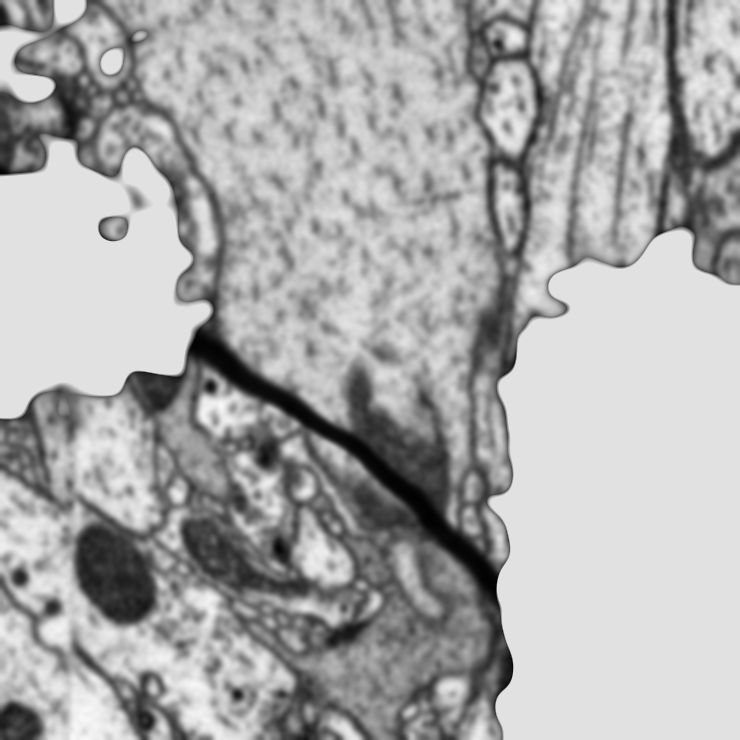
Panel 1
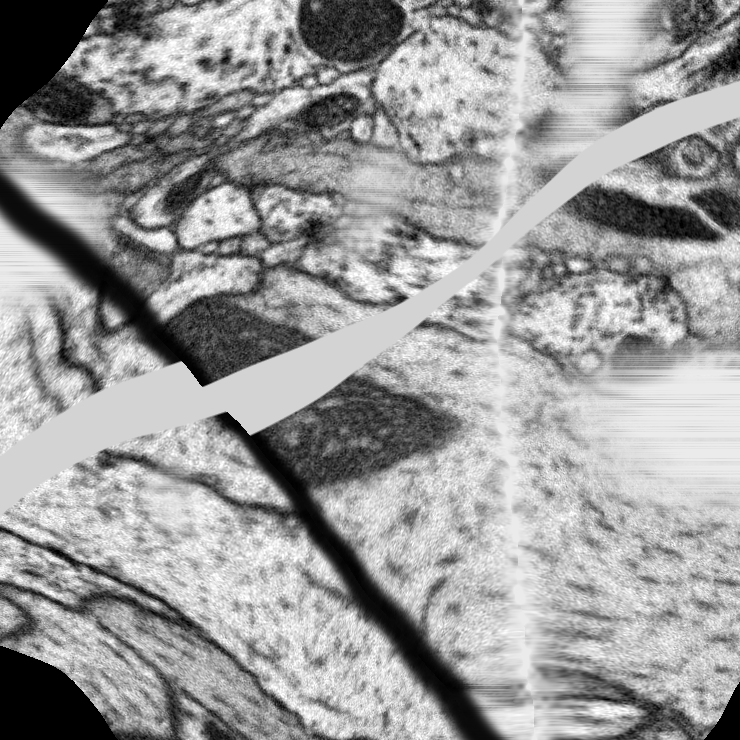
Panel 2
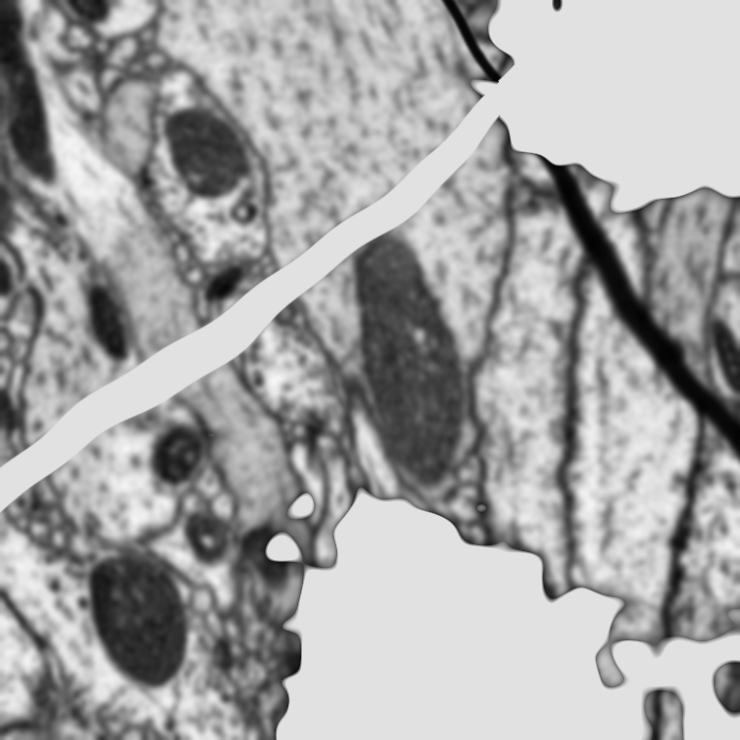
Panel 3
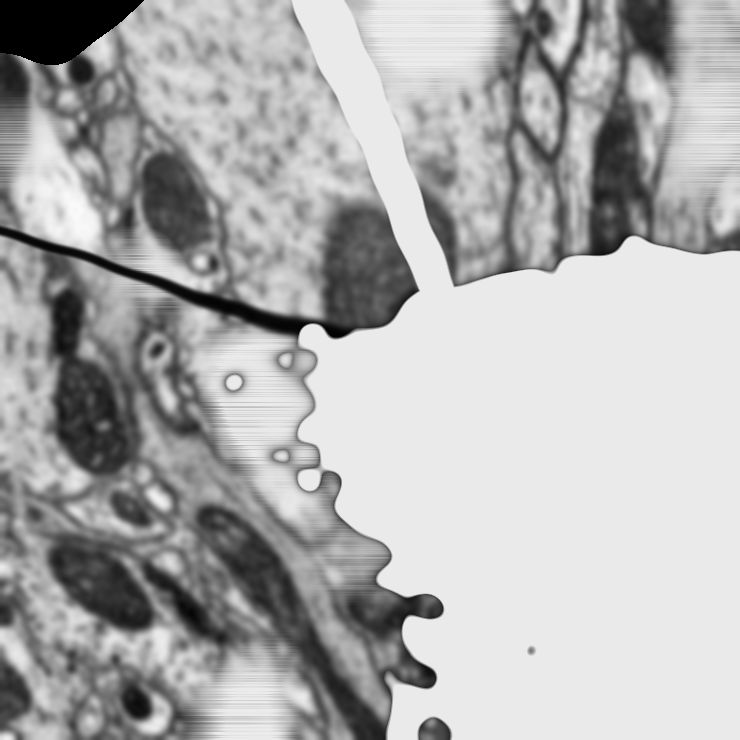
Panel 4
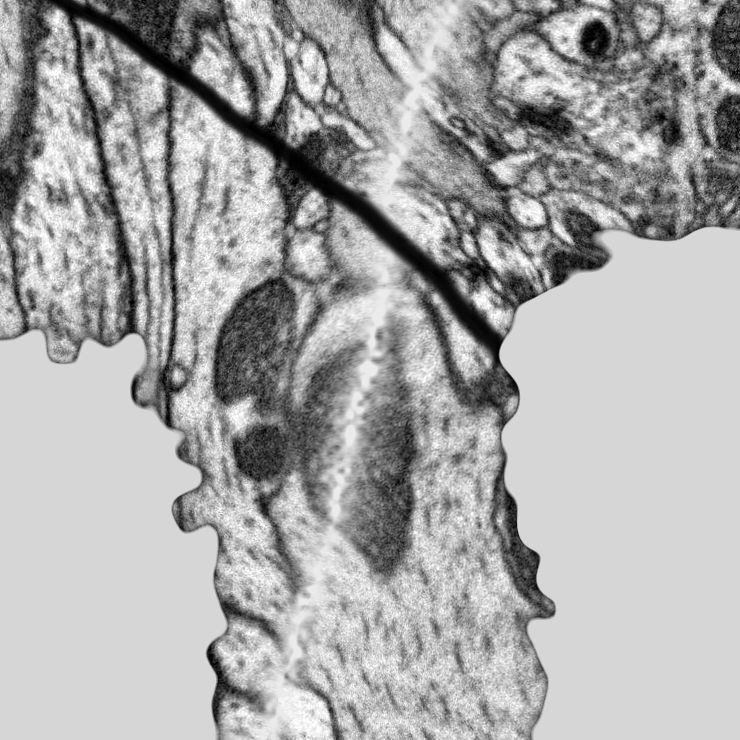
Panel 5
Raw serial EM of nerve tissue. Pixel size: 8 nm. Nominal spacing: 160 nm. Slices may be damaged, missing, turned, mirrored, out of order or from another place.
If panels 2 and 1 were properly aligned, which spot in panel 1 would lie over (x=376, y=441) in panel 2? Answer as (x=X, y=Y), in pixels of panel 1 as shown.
(x=387, y=355)

